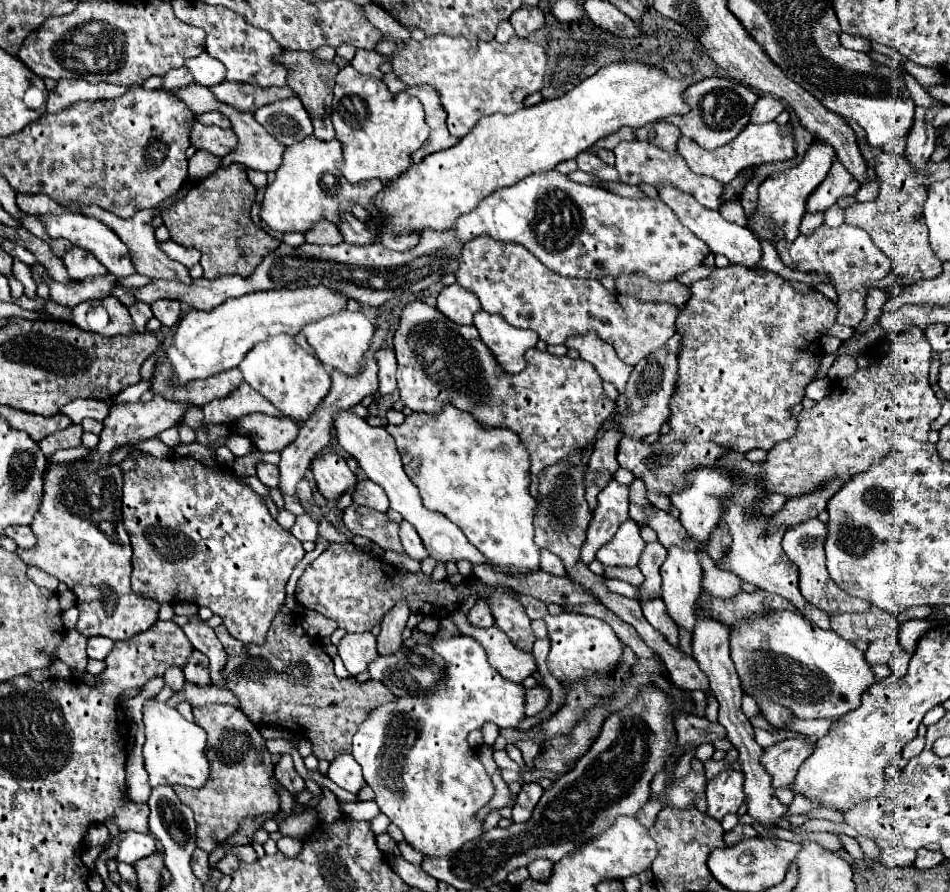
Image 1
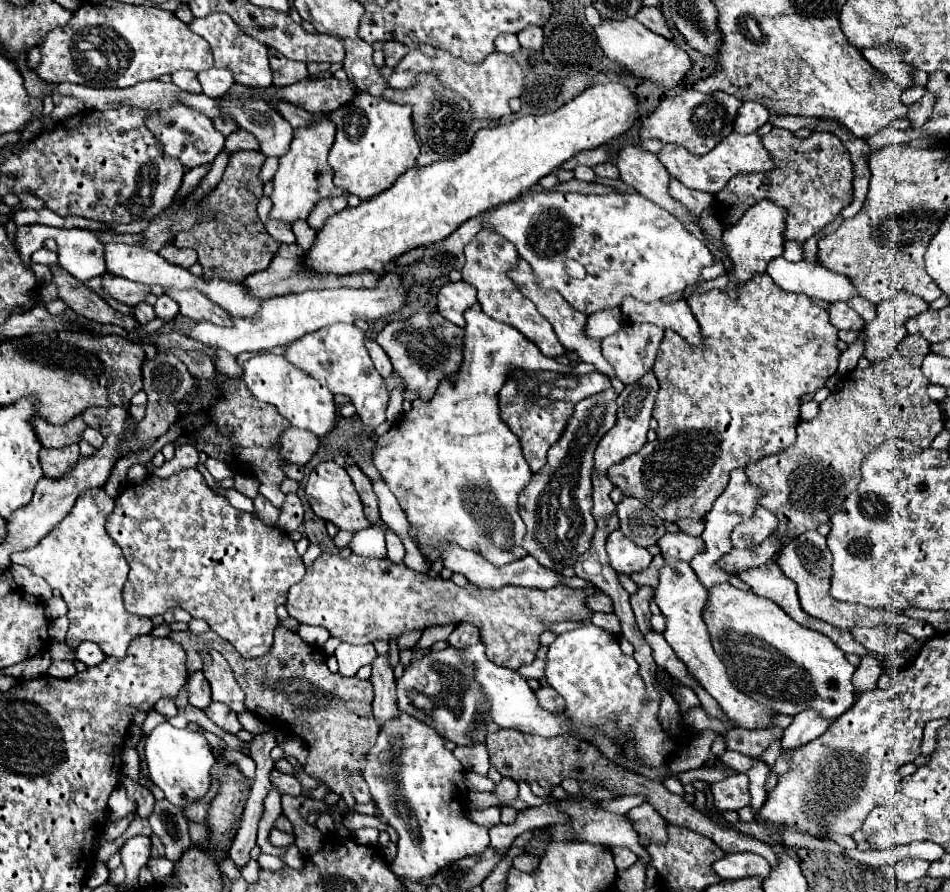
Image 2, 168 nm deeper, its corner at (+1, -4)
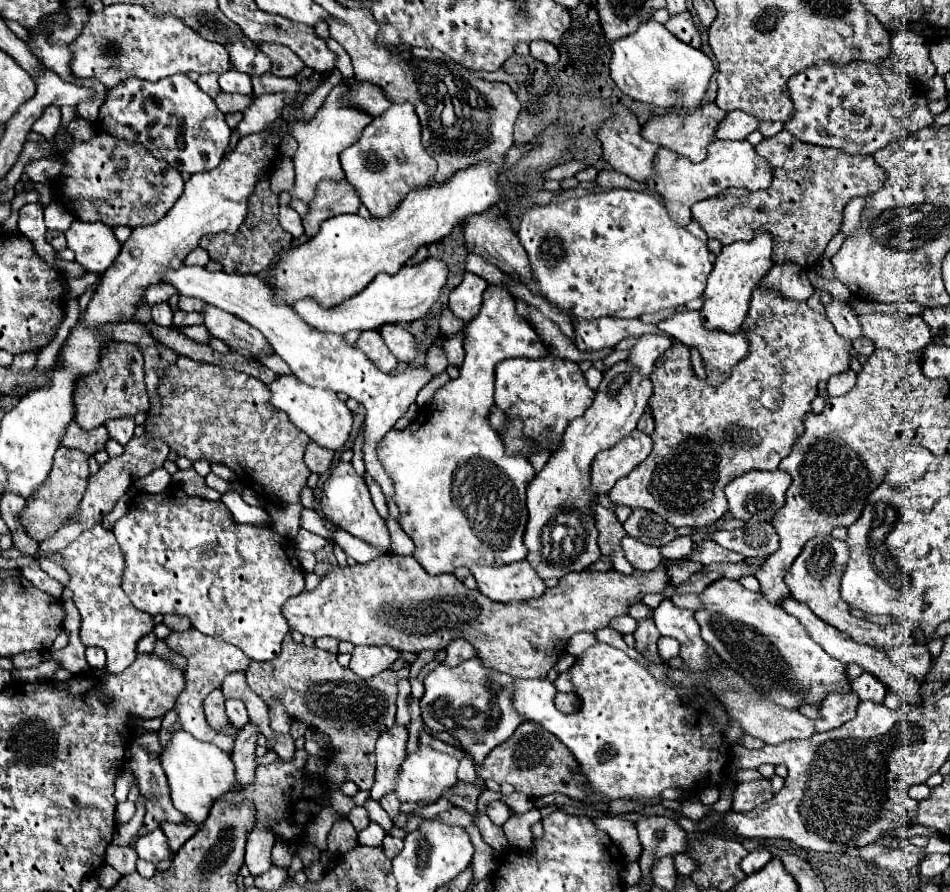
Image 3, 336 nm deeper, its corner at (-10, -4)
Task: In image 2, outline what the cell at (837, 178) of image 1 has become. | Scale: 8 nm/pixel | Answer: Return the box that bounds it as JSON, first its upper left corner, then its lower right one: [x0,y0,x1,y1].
[715,128,853,242]

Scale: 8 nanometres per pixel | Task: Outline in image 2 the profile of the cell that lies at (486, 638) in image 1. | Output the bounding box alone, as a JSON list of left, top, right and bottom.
[517,660,545,678]

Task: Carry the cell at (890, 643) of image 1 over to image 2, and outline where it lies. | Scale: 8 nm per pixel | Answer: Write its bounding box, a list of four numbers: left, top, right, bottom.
[853,654,883,692]

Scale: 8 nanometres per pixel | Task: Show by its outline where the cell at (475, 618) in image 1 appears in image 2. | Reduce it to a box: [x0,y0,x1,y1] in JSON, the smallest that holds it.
[447,624,481,648]

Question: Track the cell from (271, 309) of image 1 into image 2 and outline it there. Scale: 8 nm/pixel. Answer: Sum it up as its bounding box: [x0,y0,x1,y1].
[187,276,405,356]

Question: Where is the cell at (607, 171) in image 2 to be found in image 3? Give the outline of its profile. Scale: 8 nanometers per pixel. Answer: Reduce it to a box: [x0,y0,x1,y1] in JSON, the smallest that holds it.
[596,170,646,192]

